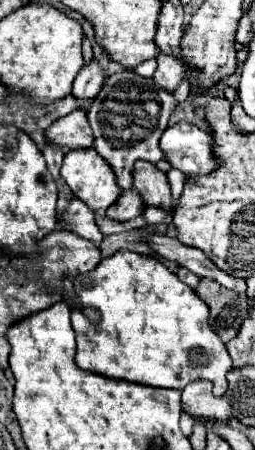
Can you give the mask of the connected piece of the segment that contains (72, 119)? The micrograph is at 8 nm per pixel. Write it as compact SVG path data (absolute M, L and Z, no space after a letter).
M77 108L75 112L67 114L65 118L55 120L45 130L45 140L59 148L91 148L93 146L93 132L87 122L87 114Z

